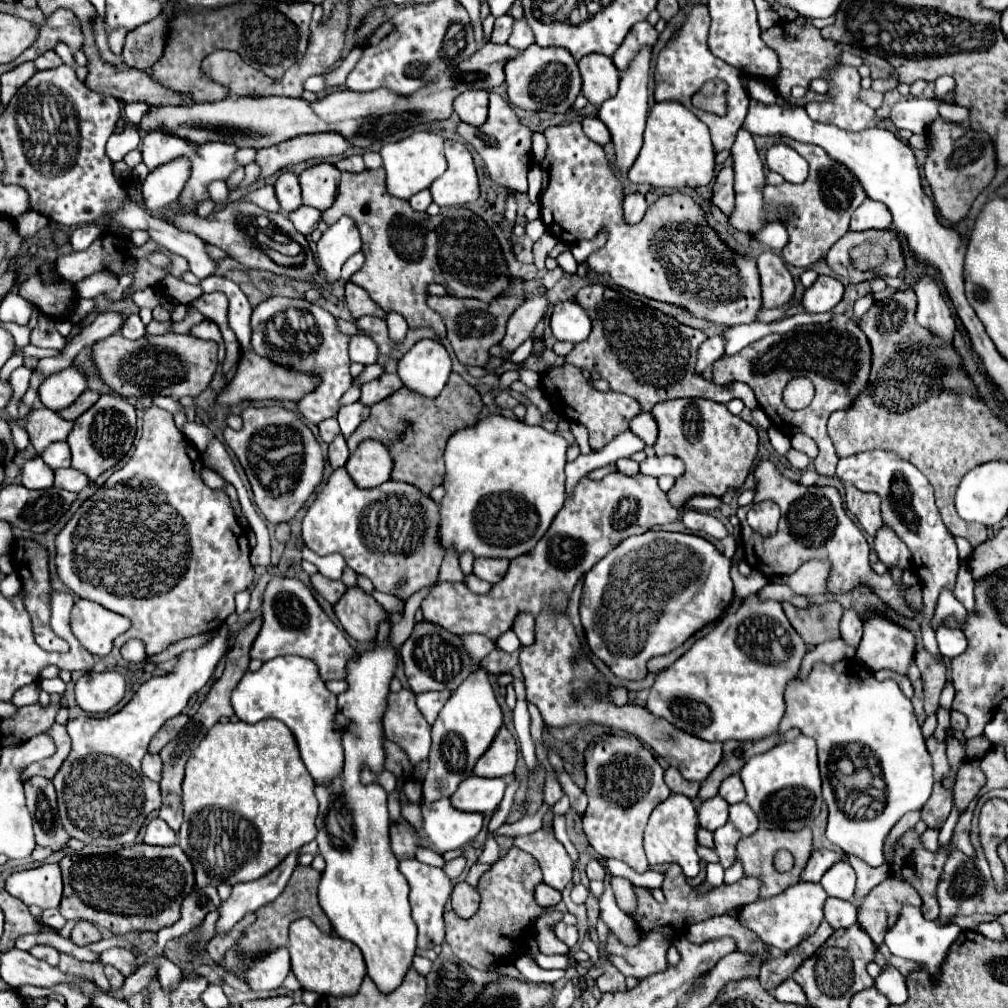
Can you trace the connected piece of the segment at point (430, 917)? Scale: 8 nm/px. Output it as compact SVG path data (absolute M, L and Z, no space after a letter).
M402 859L400 871L404 873L408 885L410 885L410 905L412 905L412 919L418 927L418 949L432 949L444 941L444 905L452 893L452 885L448 875L440 867L430 867L426 863L420 863L414 859Z

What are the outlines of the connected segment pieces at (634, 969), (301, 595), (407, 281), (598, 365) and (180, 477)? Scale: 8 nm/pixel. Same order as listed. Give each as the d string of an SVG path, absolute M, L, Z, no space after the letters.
M670 865L666 869L666 879L662 883L662 891L666 895L664 903L658 903L646 889L636 887L638 893L638 909L632 915L640 927L640 943L636 947L626 947L622 945L614 935L608 935L608 951L610 951L610 961L614 963L614 967L626 975L626 977L636 977L646 979L654 973L660 973L668 967L666 963L666 951L670 947L670 937L674 935L682 935L692 923L704 921L712 915L724 915L728 909L740 907L740 905L748 905L754 903L758 899L758 879L750 879L750 877L742 877L738 883L732 885L722 885L716 887L714 891L706 893L706 895L698 895L694 891L694 887L686 881L686 877L682 875L682 869L678 865Z
M274 575L262 597L262 629L250 649L250 659L268 661L278 655L298 655L312 659L318 665L320 677L330 681L344 679L346 661L354 655L354 649L346 641L344 633L328 619L328 615L322 611L302 581Z
M366 169L362 173L350 173L342 171L342 183L338 189L336 203L322 213L322 219L332 225L342 213L352 217L360 229L362 235L362 251L366 255L366 261L360 271L356 271L350 281L360 285L368 291L374 303L378 303L384 311L396 311L404 315L410 329L416 327L430 327L440 339L446 337L446 326L443 319L426 305L426 285L428 283L440 283L446 287L448 293L454 293L456 297L478 297L480 301L494 301L502 293L508 291L512 285L512 279L504 273L508 271L504 253L500 249L498 239L486 225L482 217L478 217L468 207L444 207L436 217L430 217L428 213L412 211L410 203L398 197L392 197L386 191L384 183L386 175L384 169Z
M606 285L582 287L576 293L576 303L590 313L592 333L584 343L576 345L566 355L566 363L588 373L600 371L614 391L634 397L642 411L650 411L656 403L678 397L704 397L718 403L728 403L730 399L738 397L746 407L758 405L746 383L734 381L730 385L716 385L694 371L700 343L708 339L702 329L686 327L674 317L640 301L628 299L620 291Z
M150 407L144 413L144 429L142 429L142 437L134 449L134 455L130 457L130 461L114 471L106 483L92 495L88 497L78 511L72 515L72 519L60 529L60 533L56 535L56 575L62 579L62 583L76 593L82 599L90 599L94 603L100 603L102 607L120 613L124 617L128 617L132 621L132 627L122 633L118 639L114 639L114 647L122 647L128 639L142 639L146 643L146 651L148 655L156 655L160 651L164 651L170 643L184 639L184 637L192 637L198 633L208 633L208 631L218 631L226 617L230 613L234 613L234 595L238 591L248 589L254 583L256 571L250 563L250 545L242 543L244 541L244 529L240 527L236 515L232 513L232 503L230 497L224 491L216 491L210 489L208 485L204 485L202 481L202 455L196 451L196 447L176 429L172 413L160 409L160 407Z

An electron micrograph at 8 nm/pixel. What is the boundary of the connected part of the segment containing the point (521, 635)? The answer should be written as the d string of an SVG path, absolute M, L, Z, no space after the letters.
M518 615L512 629L518 635L518 639L522 641L522 645L534 643L534 619L532 619L532 615Z

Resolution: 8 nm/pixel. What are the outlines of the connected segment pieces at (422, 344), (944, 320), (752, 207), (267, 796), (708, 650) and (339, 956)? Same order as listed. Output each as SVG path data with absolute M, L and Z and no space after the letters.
M420 339L398 361L396 373L402 385L410 387L410 391L426 397L438 397L452 373L450 355L438 341Z
M924 275L914 287L914 291L918 295L918 309L916 309L918 325L928 327L928 331L934 333L934 337L940 339L944 347L952 347L956 323L952 319L950 307L946 305L938 283L930 275Z
M740 129L732 147L732 159L734 159L734 191L736 191L736 207L730 215L730 221L736 229L754 235L762 225L770 223L770 221L780 221L780 219L766 219L764 215L764 203L762 203L762 189L766 185L766 177L764 177L764 163L758 157L754 139L748 131Z
M264 719L264 721L258 721L254 725L248 725L248 723L242 723L242 721L236 721L236 723L216 723L208 735L200 741L200 745L196 747L196 751L192 753L192 757L188 759L186 763L186 777L184 777L184 783L182 783L182 803L184 803L184 823L180 827L180 833L178 833L178 845L182 847L182 851L190 857L192 865L194 865L194 875L196 875L196 883L194 883L194 889L202 889L206 885L214 885L218 887L220 883L228 883L228 885L236 885L236 883L242 883L242 881L254 881L262 875L266 875L268 871L272 871L278 863L282 863L282 859L286 855L290 855L292 851L298 851L302 845L310 843L316 839L316 825L314 825L314 819L318 815L318 799L314 795L314 781L310 779L310 773L306 771L306 765L302 763L300 755L298 755L298 747L296 747L296 741L294 741L294 735L292 731L284 725L284 723L278 723L276 719Z
M756 595L746 597L736 613L724 615L706 637L698 639L674 665L658 673L646 707L650 713L706 741L758 741L770 737L778 731L784 715L784 687L800 671L806 651L804 639L794 631L780 603L760 601Z
M298 919L290 925L288 951L292 959L292 973L304 991L314 991L320 995L354 995L366 975L362 951L338 935L322 933L310 919Z

